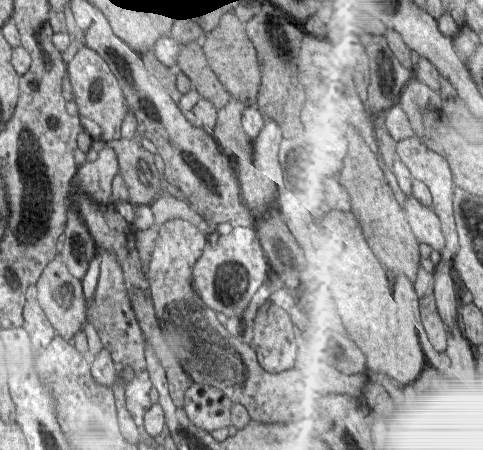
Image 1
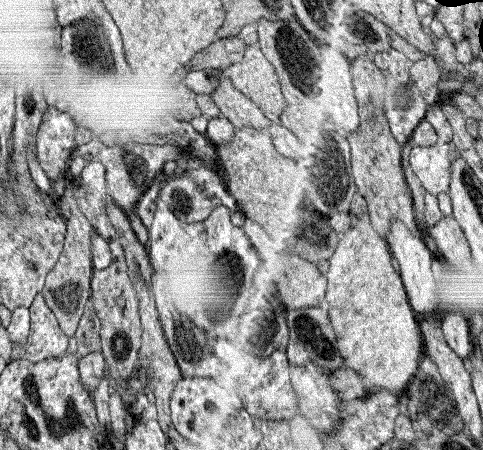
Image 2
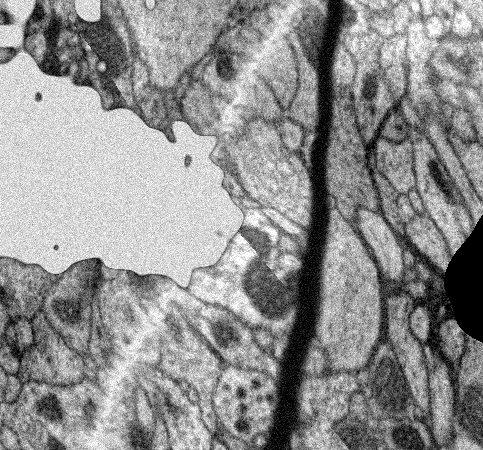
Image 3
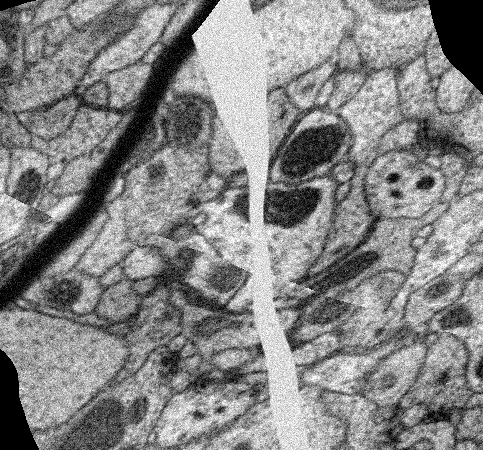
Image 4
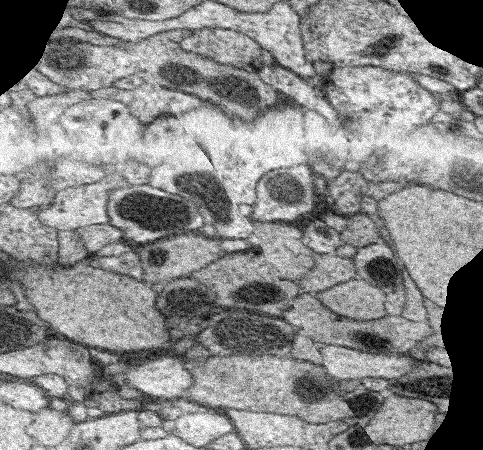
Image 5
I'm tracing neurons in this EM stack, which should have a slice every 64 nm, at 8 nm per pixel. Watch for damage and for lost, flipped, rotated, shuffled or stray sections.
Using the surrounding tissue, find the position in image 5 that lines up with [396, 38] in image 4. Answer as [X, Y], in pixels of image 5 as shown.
[14, 232]

